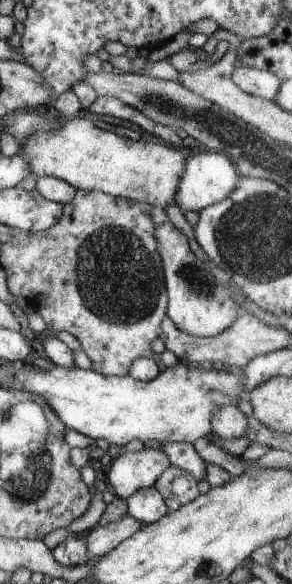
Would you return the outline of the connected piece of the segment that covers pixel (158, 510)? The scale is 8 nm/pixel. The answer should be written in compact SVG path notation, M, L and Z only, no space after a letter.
M146 487L132 493L128 499L127 513L140 523L154 523L162 519L168 512L168 506L162 494L155 487Z

